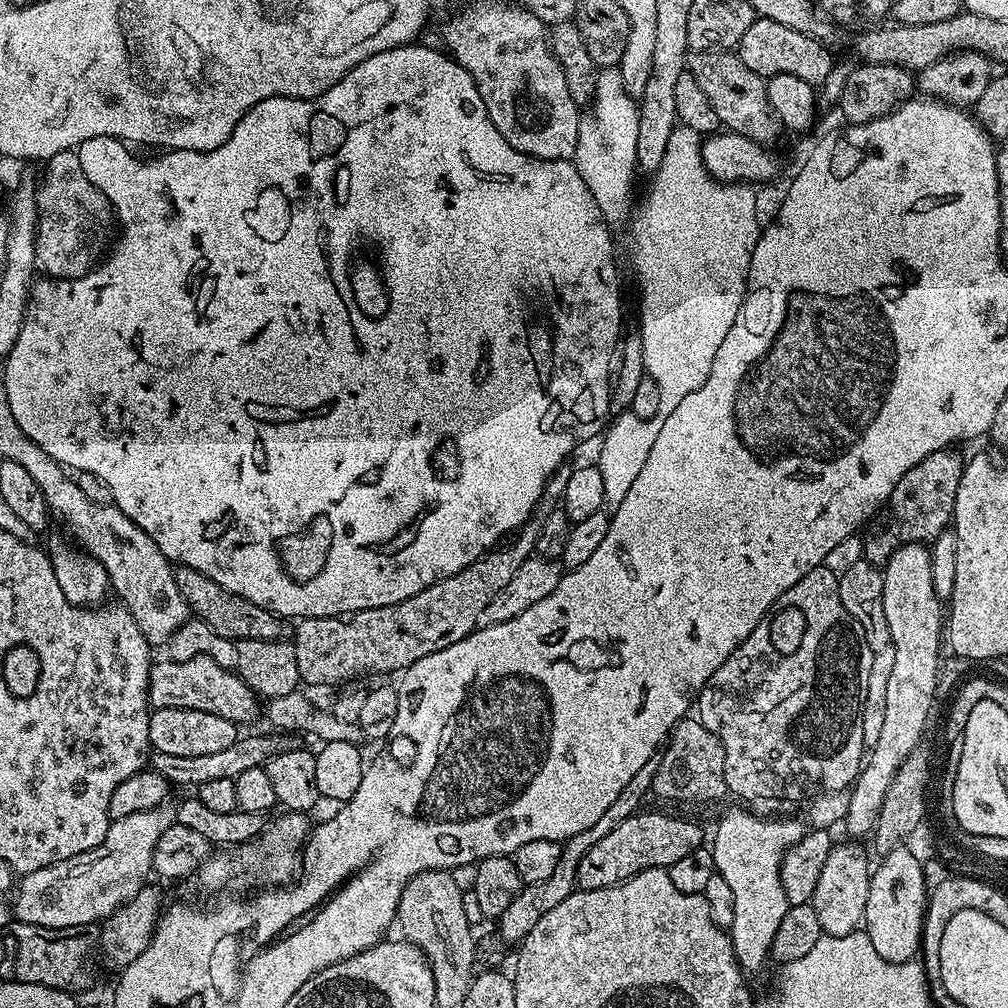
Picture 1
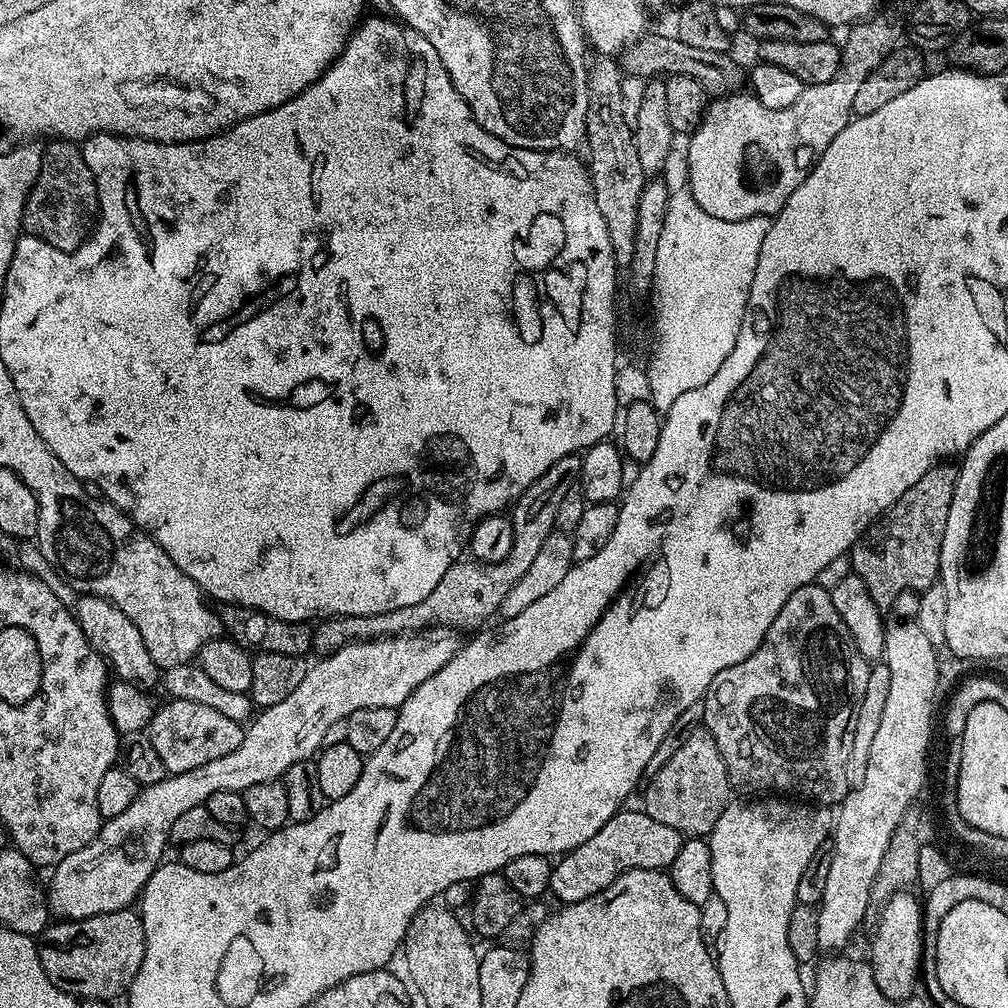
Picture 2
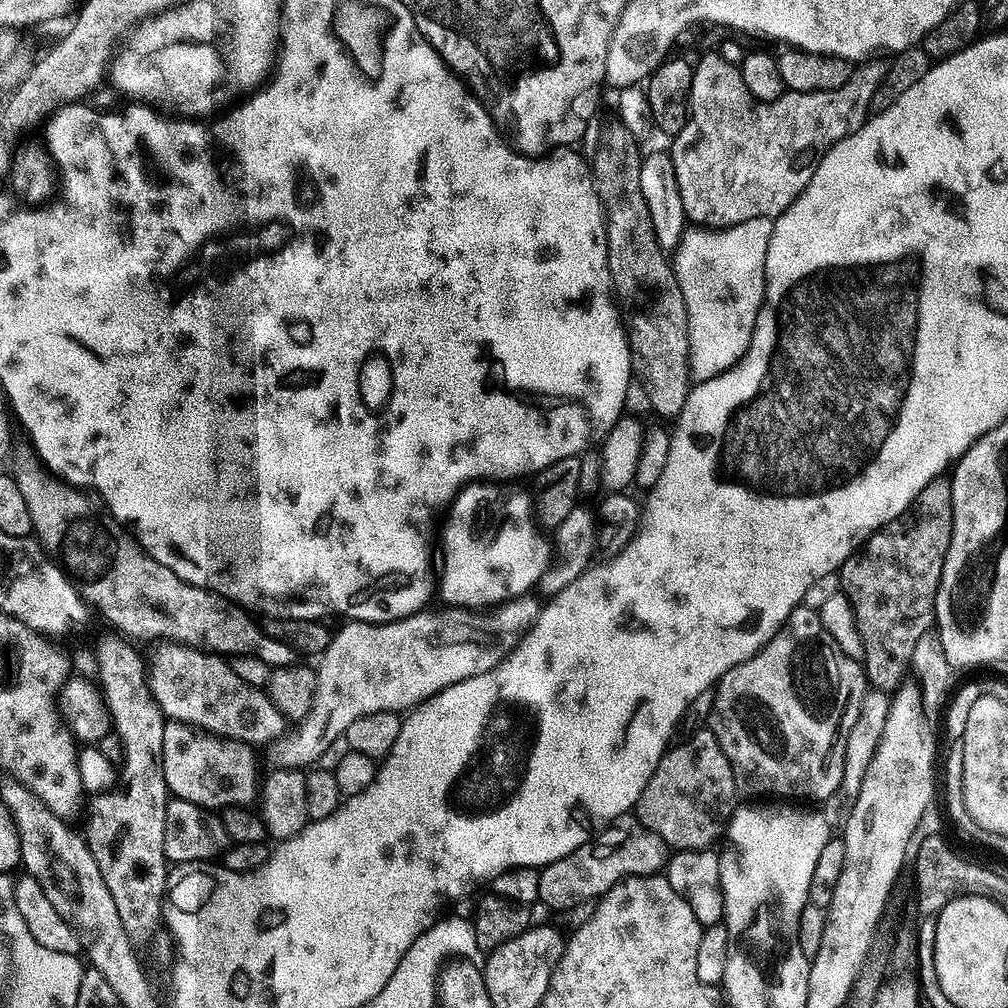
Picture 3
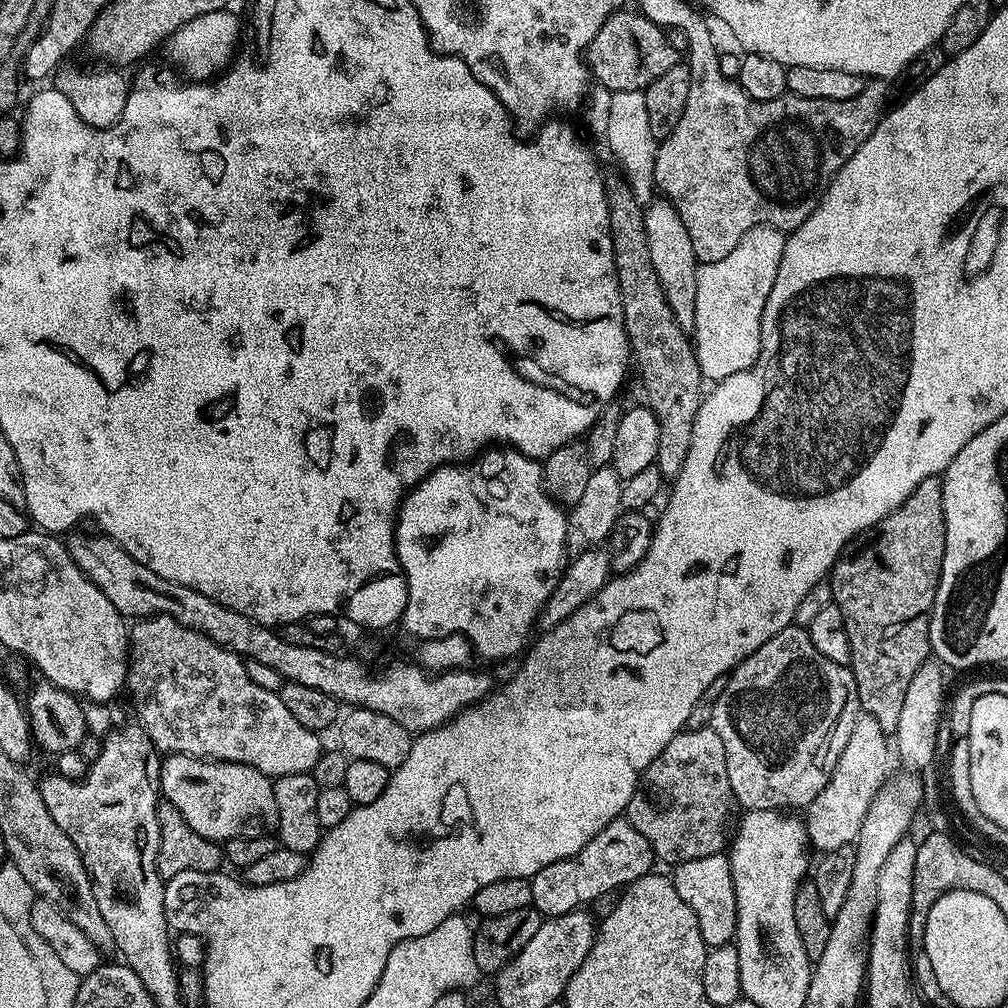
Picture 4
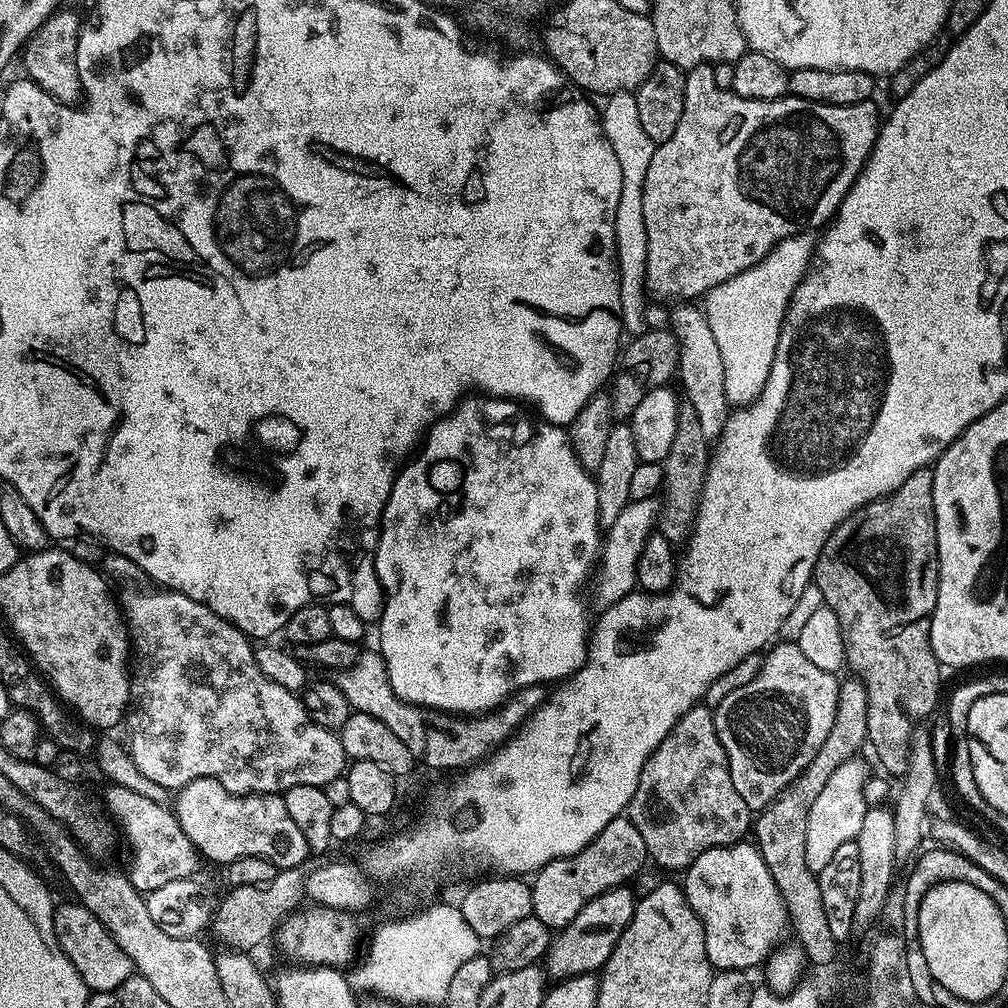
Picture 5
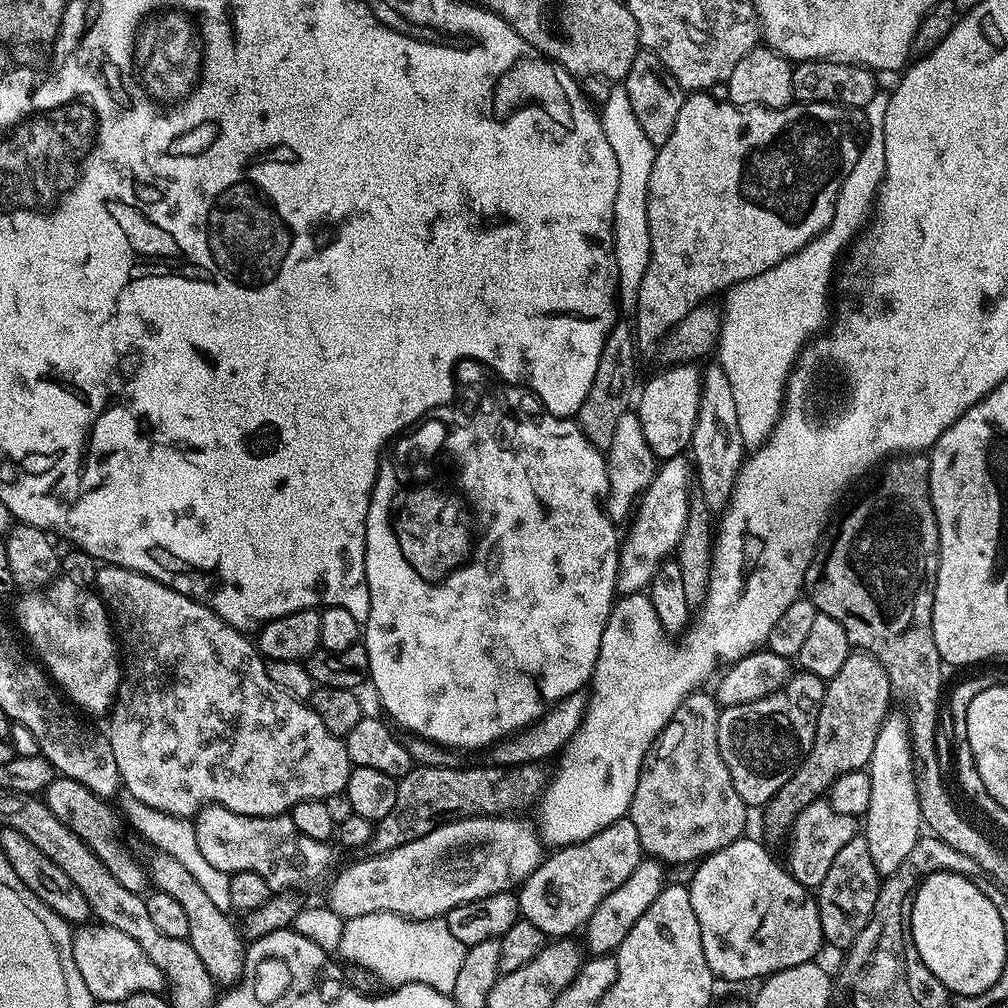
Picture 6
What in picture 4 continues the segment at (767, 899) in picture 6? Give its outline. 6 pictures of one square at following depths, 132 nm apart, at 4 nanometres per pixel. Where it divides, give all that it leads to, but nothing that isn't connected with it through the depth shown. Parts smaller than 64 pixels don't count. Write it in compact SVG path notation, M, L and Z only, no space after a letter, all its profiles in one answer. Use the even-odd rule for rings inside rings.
M727 855L694 858L690 862L675 865L673 872L676 873L671 873L672 884L678 890L678 898L682 898L682 902L686 902L690 910L694 910L705 949L733 943L736 934L736 898Z

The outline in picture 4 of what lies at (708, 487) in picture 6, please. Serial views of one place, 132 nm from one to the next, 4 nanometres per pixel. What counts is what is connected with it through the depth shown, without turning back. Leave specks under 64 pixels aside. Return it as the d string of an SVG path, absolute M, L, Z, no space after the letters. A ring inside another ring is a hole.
M663 198L653 199L644 208L644 225L646 242L650 246L650 262L654 262L654 274L658 274L658 282L662 282L666 302L670 302L670 310L674 310L678 326L685 330L695 329L694 298L698 298L698 261L694 254L694 246L690 242L690 234L686 234L686 226L682 226L678 210L674 210L669 200Z

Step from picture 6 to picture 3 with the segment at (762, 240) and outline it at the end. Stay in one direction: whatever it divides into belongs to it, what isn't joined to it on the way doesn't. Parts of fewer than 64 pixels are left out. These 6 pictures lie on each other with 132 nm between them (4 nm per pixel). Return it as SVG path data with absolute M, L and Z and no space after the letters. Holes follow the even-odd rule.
M716 50L706 53L700 61L697 59L692 69L692 99L690 101L688 125L682 132L675 136L671 141L672 148L670 147L670 155L674 162L674 172L678 178L678 194L682 194L682 206L684 207L685 217L696 226L722 228L725 226L735 226L746 222L750 218L758 218L759 216L769 218L781 216L806 190L810 178L816 169L816 164L828 151L828 148L834 146L842 138L846 138L854 130L858 130L864 124L865 120L868 119L872 99L874 98L874 90L878 90L878 86L884 81L888 73L889 61L887 59L880 59L884 58L868 58L863 62L857 63L852 69L846 86L838 86L838 90L822 90L821 92L785 91L784 96L774 102L762 102L758 98L754 98L754 94L750 94L750 90L746 90L746 82L742 82L742 74L740 73L739 67L726 62Z

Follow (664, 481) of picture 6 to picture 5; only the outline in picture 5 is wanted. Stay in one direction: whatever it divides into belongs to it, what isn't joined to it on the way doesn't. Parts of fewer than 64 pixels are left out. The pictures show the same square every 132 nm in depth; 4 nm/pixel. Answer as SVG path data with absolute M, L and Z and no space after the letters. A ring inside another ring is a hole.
M655 499L629 502L614 518L614 522L603 533L602 543L598 549L598 568L600 564L600 581L596 584L596 596L600 599L601 609L609 608L626 598L637 587L636 566L638 554L642 552L645 540L654 531L658 520L658 504Z

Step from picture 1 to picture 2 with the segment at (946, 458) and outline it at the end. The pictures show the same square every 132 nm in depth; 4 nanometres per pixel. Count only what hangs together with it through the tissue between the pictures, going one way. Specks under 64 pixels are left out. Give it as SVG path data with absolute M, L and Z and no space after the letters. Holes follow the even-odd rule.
M952 462L935 464L902 498L898 498L882 513L877 520L856 539L850 549L852 572L866 582L866 590L870 590L870 598L874 598L881 610L891 609L892 603L903 592L913 591L917 594L937 583L940 574L940 551L942 550L942 534L946 534L946 518L950 518L950 502L954 502L954 486L958 482L959 467Z

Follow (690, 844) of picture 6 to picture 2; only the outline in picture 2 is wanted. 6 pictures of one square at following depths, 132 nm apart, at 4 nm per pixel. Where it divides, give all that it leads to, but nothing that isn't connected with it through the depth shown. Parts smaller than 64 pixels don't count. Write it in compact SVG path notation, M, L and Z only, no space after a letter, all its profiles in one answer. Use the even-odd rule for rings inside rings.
M703 726L696 728L686 742L681 743L662 770L643 788L642 811L654 818L654 822L662 822L678 830L685 838L711 836L718 818L722 818L722 810L726 810L730 802L726 762L718 750L718 742Z

